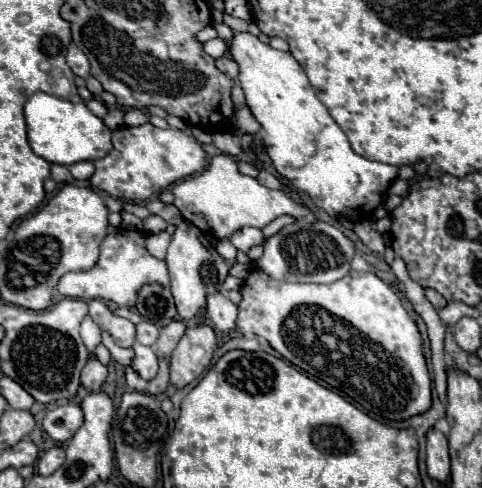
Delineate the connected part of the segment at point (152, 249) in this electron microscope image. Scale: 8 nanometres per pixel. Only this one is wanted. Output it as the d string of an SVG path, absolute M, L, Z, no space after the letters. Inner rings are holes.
M162 231L162 233L156 233L156 235L148 235L148 239L146 239L146 249L148 249L148 253L150 253L152 257L156 257L156 259L164 259L170 239L172 239L172 237L170 237L168 231Z

